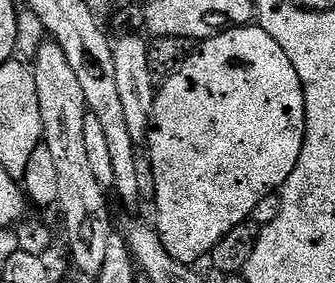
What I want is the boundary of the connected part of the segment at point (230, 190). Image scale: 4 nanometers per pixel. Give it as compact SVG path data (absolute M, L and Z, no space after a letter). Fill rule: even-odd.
M257 24L243 25L241 29L226 29L201 42L187 57L186 62L180 66L173 75L161 82L154 108L154 123L148 138L150 145L150 158L148 164L155 175L155 197L153 208L158 208L158 221L156 228L164 251L172 255L180 263L191 267L197 266L201 257L209 258L214 252L216 243L232 231L232 227L243 225L255 215L254 208L269 195L270 192L281 190L282 184L292 175L296 163L302 154L302 148L306 145L306 100L300 83L300 75L296 67L292 67L292 59L284 51L280 43L268 31L264 31Z

